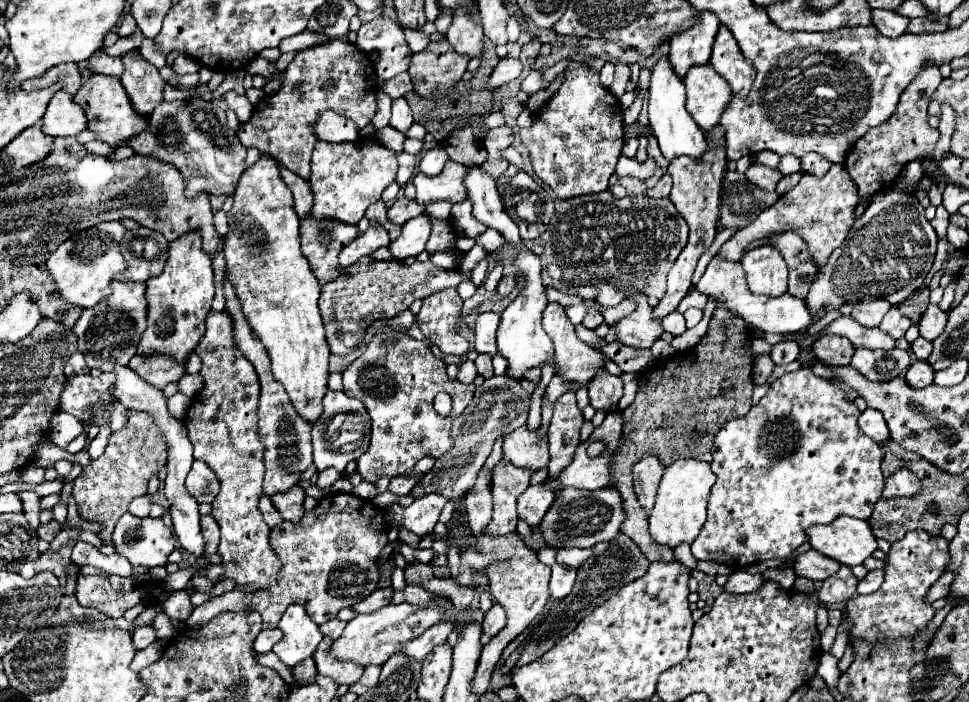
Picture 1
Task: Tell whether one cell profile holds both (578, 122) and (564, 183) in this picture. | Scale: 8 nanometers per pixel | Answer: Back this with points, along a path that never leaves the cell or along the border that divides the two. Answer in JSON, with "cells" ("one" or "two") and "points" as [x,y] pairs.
{"cells":"one","points":[[578,153],[574,168]]}

